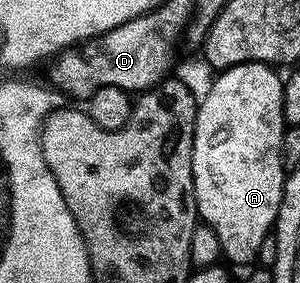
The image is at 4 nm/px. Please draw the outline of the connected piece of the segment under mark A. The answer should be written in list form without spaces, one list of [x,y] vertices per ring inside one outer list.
[[[246,61],[230,65],[201,97],[195,110],[195,138],[191,152],[191,170],[195,188],[195,212],[198,220],[217,231],[217,240],[226,260],[250,266],[258,258],[261,243],[273,233],[283,194],[283,82],[276,70],[264,61]]]

